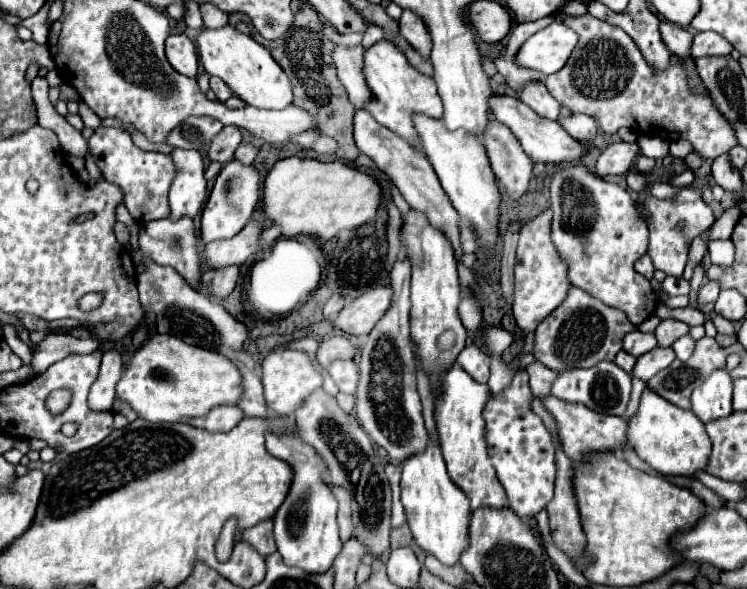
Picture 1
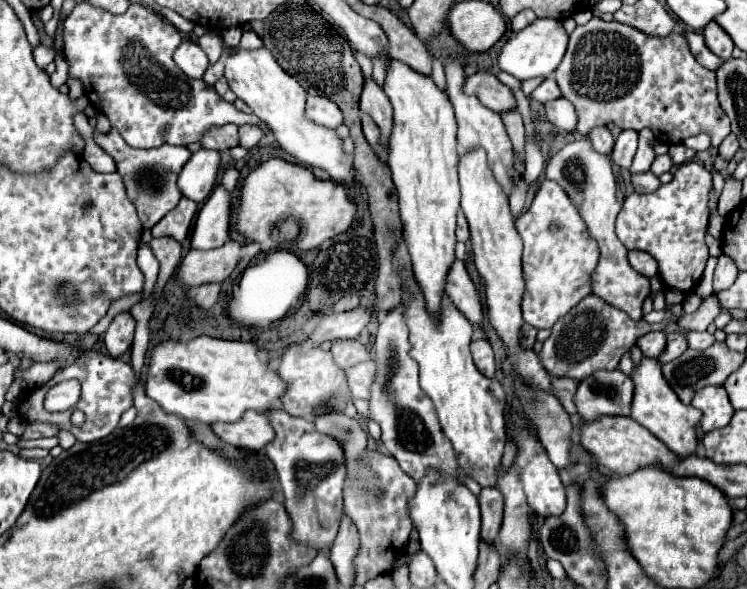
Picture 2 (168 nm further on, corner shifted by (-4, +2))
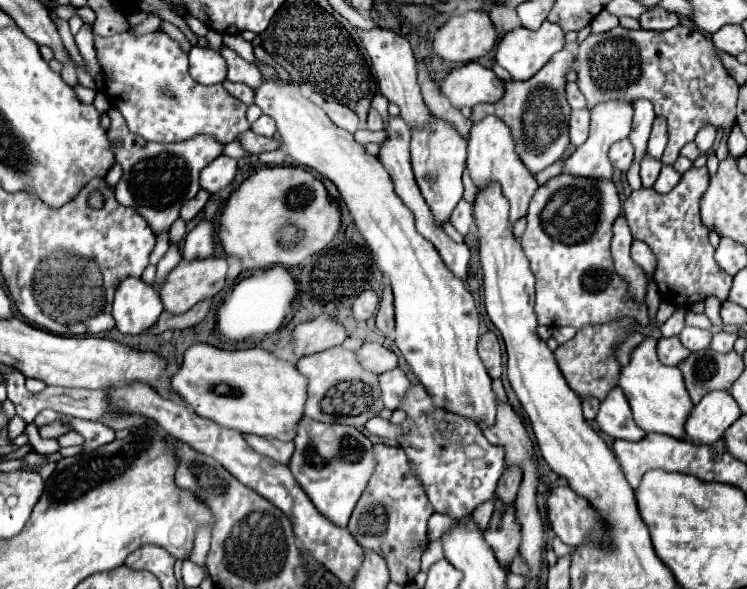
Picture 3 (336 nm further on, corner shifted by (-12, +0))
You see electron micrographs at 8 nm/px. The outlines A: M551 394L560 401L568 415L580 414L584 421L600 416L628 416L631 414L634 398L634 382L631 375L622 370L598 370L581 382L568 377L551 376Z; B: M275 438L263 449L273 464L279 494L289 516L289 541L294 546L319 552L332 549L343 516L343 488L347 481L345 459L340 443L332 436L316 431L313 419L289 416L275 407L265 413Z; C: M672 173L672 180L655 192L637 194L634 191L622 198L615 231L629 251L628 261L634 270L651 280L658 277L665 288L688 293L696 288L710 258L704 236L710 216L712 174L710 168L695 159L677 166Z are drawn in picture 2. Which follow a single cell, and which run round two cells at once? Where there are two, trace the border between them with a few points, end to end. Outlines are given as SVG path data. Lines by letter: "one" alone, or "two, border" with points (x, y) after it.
A: two, border (577, 382), (572, 396), (572, 402), (577, 411)
B: one
C: two, border (629, 251), (647, 251), (658, 265), (658, 276)

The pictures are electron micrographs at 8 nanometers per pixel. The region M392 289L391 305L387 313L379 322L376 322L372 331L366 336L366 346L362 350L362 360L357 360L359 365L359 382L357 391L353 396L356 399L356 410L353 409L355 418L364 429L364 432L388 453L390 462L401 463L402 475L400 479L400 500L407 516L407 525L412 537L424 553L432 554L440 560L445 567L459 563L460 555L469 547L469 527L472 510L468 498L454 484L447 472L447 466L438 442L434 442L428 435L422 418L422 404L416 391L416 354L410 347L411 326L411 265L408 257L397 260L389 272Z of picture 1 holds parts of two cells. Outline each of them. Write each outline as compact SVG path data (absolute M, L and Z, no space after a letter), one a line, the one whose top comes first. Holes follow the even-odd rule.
M408 257L397 260L389 272L392 289L391 305L366 336L359 365L359 382L353 396L356 399L355 418L364 432L388 453L390 462L402 463L411 455L425 451L431 438L422 418L422 404L416 391L416 354L410 347L411 326L411 265Z
M431 439L421 454L404 459L401 470L400 500L412 537L424 553L432 554L445 567L458 564L460 555L469 547L469 527L473 511L464 492L448 475L439 443Z

